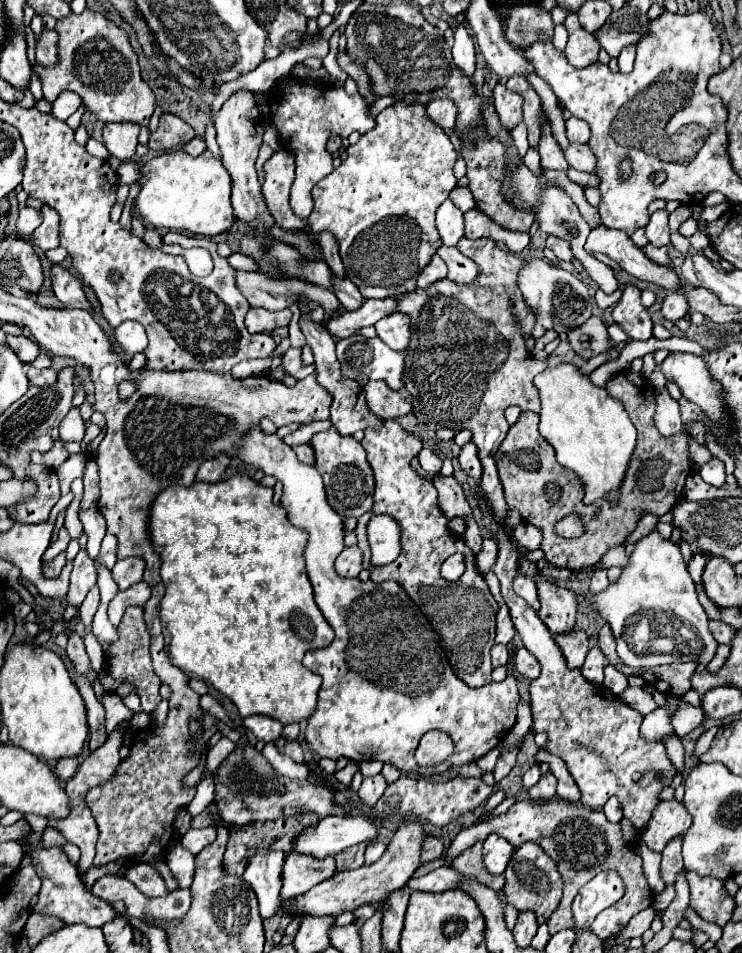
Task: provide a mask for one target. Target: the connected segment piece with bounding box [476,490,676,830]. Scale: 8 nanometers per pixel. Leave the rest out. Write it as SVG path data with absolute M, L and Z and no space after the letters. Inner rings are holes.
M478 490L476 494L478 498L478 506L482 510L482 522L488 530L488 534L492 534L498 542L498 560L496 560L496 566L494 566L494 574L496 578L500 580L502 584L502 598L506 602L506 606L510 608L510 616L512 616L512 622L514 622L514 628L516 632L520 634L524 646L528 648L530 654L536 656L536 660L540 662L542 666L542 672L536 680L530 682L530 706L532 706L532 730L534 732L546 732L548 734L548 740L544 744L542 750L550 752L550 754L556 754L560 756L572 778L576 780L580 792L582 792L582 798L580 798L580 804L586 806L586 808L602 808L606 804L606 800L610 796L618 796L620 798L620 804L624 808L624 816L638 828L638 830L644 830L644 826L648 824L650 816L652 816L652 810L658 806L660 798L658 798L658 792L664 788L664 786L670 786L672 784L672 778L676 774L676 768L674 764L668 760L666 756L666 748L662 742L648 742L640 736L640 720L642 716L632 710L630 706L622 704L616 696L612 696L612 692L608 692L604 686L598 686L598 684L590 684L588 680L584 680L584 676L580 674L580 670L570 670L566 666L566 660L560 652L560 648L556 646L554 642L554 636L548 632L548 628L544 628L542 620L538 618L536 610L530 608L520 596L514 594L512 590L512 580L514 576L518 574L518 560L520 560L520 546L518 542L514 540L514 536L510 534L510 530L494 516L492 508L488 506L486 502L486 496L482 490ZM588 760L594 760L596 766L588 766ZM634 772L642 772L642 780L640 782L634 782L632 780L632 774ZM656 772L662 774L662 778L656 780Z

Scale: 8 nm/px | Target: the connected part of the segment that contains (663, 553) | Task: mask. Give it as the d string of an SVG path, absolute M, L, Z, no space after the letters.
M652 530L650 534L646 534L644 538L640 538L636 542L636 548L630 554L630 560L624 566L624 570L616 582L612 582L604 592L596 592L596 594L586 592L584 600L594 612L604 616L604 620L610 624L614 638L616 638L616 652L620 656L620 660L630 668L650 668L650 666L674 662L672 656L668 656L668 654L666 656L664 654L660 654L660 656L658 654L636 654L632 650L630 640L626 636L626 624L640 612L666 612L666 614L674 614L676 618L682 618L682 622L690 624L698 634L700 644L696 646L696 650L692 654L698 656L700 664L708 664L716 654L718 642L712 638L712 634L708 630L708 616L698 602L694 582L686 570L682 552L672 540L664 540L658 534L658 530Z

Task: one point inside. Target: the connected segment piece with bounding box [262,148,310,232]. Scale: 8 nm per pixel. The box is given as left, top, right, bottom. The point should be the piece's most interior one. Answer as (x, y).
(279, 171)

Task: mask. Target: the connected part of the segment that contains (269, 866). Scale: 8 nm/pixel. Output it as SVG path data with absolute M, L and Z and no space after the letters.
M260 850L250 864L246 866L244 880L254 888L258 902L260 902L260 916L272 918L280 908L280 888L282 888L282 864L284 852L268 852Z

